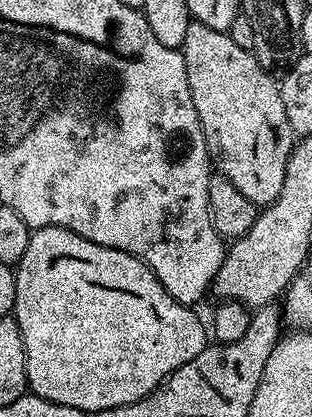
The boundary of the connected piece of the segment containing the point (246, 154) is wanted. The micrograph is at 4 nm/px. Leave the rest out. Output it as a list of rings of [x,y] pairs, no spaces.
[[[190,23],[180,51],[188,70],[192,106],[196,106],[213,167],[222,172],[224,178],[228,178],[228,182],[232,182],[232,186],[236,186],[236,190],[248,198],[248,202],[269,206],[276,194],[280,194],[280,186],[284,186],[286,163],[296,143],[292,126],[288,126],[288,114],[284,114],[284,98],[279,81],[273,80],[270,77],[273,75],[260,66],[251,49],[236,46],[229,32],[212,30],[212,26]]]

